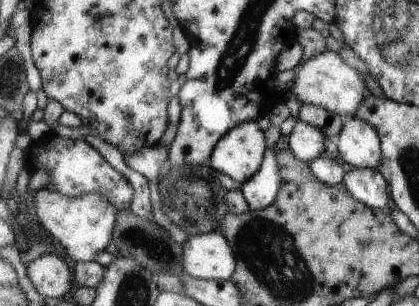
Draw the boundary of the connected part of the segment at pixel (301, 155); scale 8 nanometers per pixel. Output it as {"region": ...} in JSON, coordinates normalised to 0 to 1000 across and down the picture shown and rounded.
{"region":[[[706,392],[687,444],[690,484],[702,513],[716,526],[737,529],[773,487],[788,487],[792,471],[773,448],[766,422]]]}

